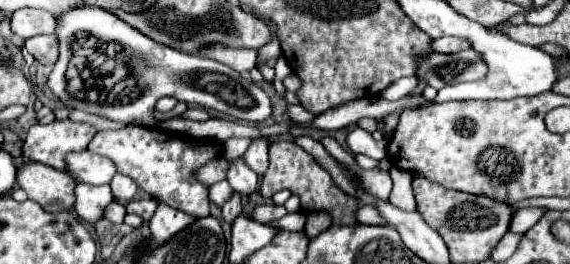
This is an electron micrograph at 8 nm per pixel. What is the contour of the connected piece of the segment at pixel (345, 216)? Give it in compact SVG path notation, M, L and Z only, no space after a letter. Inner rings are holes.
M269 144L269 168L263 176L261 182L261 196L273 196L279 190L289 190L291 194L299 196L301 200L301 212L329 212L333 224L345 224L345 226L355 226L357 218L355 212L361 206L357 196L345 194L337 184L333 184L331 176L327 170L323 170L311 154L301 150L297 144Z

